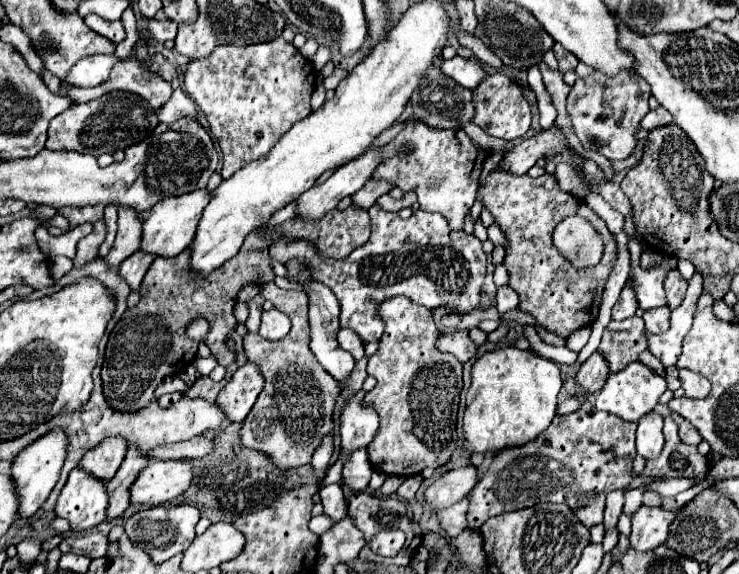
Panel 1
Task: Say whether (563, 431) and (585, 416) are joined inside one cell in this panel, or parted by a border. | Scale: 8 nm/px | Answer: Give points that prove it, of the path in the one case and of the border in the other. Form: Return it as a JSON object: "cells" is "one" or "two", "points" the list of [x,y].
{"cells":"one","points":[[582,427]]}

